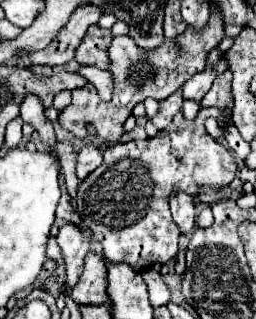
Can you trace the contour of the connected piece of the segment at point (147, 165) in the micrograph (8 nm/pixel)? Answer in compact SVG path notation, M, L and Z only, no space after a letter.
M202 107L194 121L186 121L182 113L176 113L172 123L158 131L150 139L136 139L130 143L114 143L104 151L104 163L92 171L78 187L76 211L82 217L82 223L92 229L94 239L100 241L104 257L110 263L128 263L134 271L144 271L156 263L164 265L178 253L178 237L180 229L174 223L168 207L168 197L172 189L182 189L188 195L198 195L202 187L226 187L232 183L236 175L236 161L232 153L212 139L204 127L206 117L210 117L210 109Z

